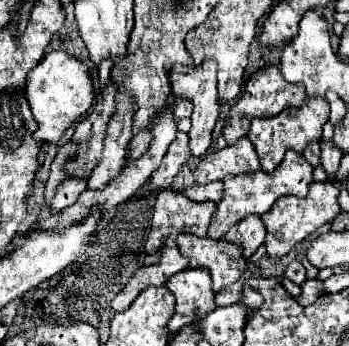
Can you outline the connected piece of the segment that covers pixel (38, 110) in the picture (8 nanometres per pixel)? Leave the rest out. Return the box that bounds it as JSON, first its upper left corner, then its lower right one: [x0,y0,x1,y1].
[26,51,94,143]

